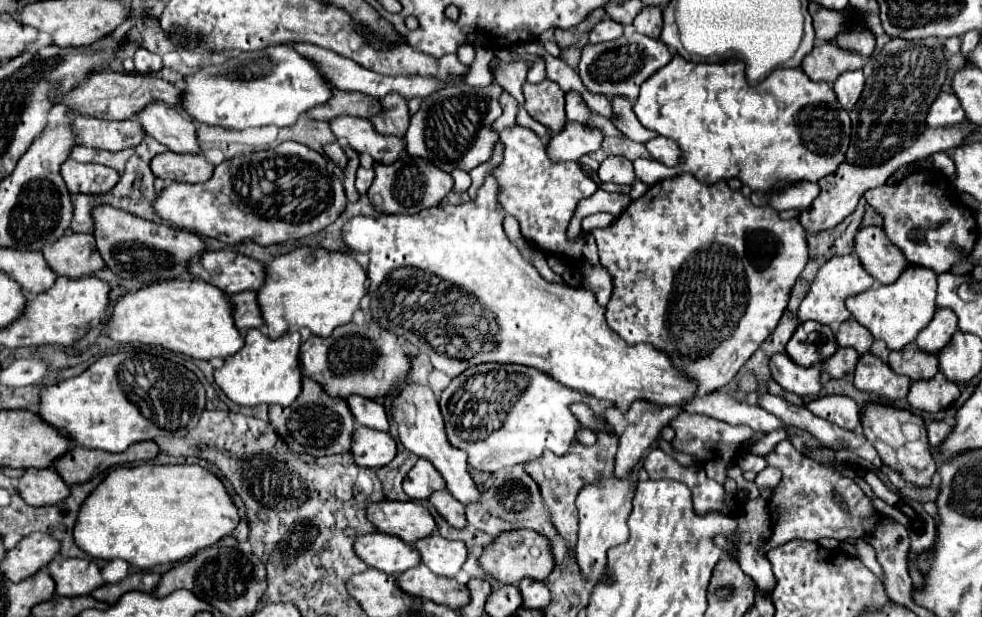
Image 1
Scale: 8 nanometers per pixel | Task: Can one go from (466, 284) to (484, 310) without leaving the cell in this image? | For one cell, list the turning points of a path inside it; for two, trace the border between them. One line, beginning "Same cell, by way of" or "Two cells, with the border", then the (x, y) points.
Same cell, by way of (489, 302)

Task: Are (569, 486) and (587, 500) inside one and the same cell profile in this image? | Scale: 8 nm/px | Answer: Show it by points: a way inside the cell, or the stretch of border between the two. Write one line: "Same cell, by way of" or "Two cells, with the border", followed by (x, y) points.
Two cells, with the border (574, 555), (579, 531), (579, 513), (575, 502), (579, 492), (588, 485), (599, 484), (599, 482), (603, 482), (603, 480), (613, 476)

